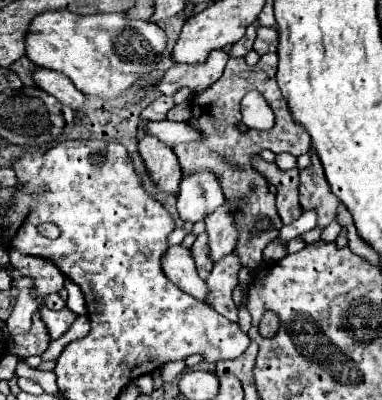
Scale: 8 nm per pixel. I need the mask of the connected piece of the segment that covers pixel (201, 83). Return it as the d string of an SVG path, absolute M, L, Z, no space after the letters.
M214 49L204 63L194 65L172 65L156 89L164 95L174 95L180 87L190 87L194 93L212 85L224 71L228 53L222 49Z

